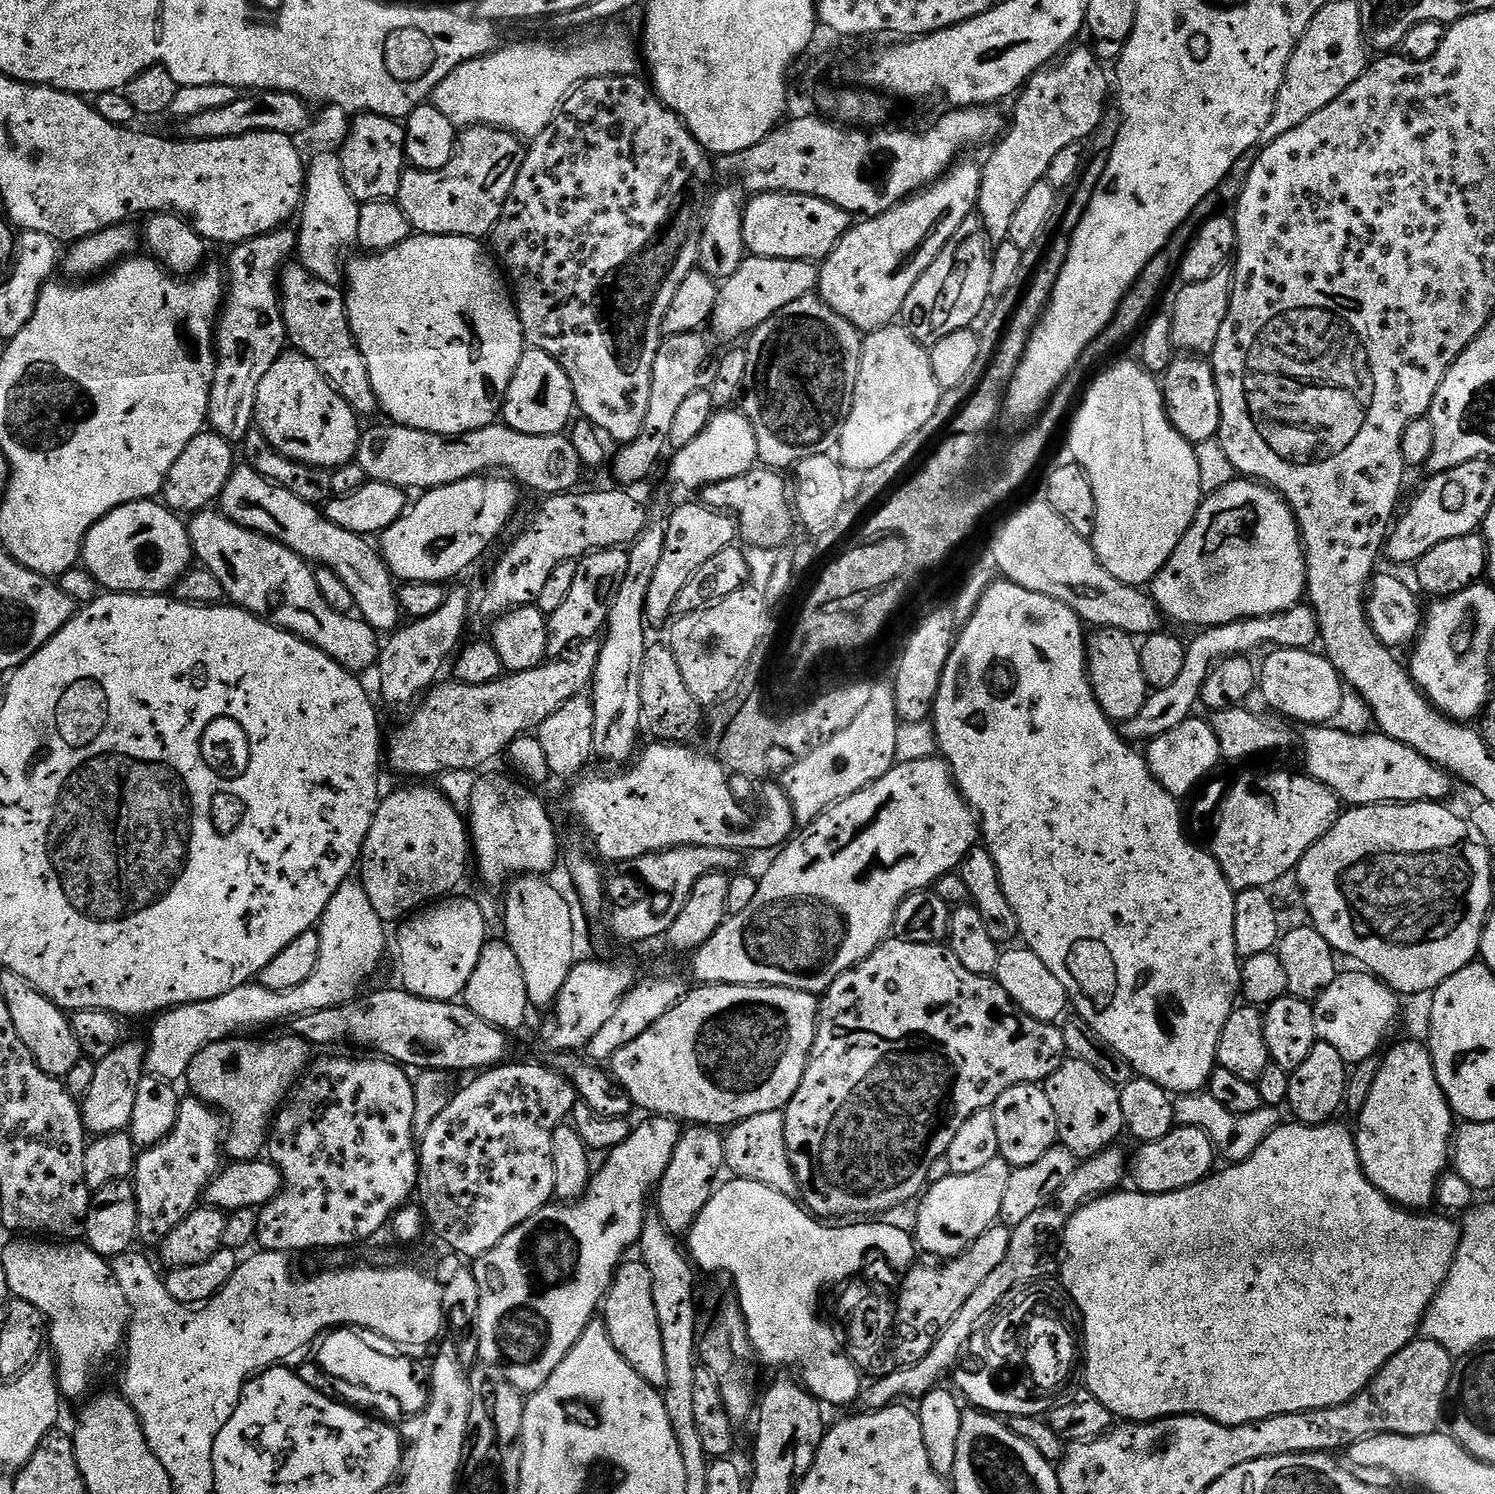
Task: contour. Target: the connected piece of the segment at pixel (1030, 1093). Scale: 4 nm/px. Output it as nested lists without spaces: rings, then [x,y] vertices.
[[[1040,1084],[1010,1086],[1010,1090],[998,1098],[990,1111],[994,1118],[994,1130],[998,1130],[999,1156],[1011,1168],[1031,1166],[1058,1143],[1058,1118]]]

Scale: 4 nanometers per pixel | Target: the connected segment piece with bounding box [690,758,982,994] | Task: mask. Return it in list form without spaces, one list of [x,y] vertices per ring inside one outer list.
[[[942,758],[930,760],[897,763],[882,778],[873,784],[867,784],[862,790],[850,794],[845,800],[828,807],[817,820],[803,825],[793,835],[787,844],[775,853],[776,861],[765,870],[764,876],[759,877],[758,894],[754,894],[754,902],[746,906],[746,910],[733,912],[725,919],[720,928],[705,944],[691,953],[692,976],[701,985],[709,984],[773,984],[775,988],[793,988],[813,994],[823,994],[832,985],[834,978],[838,978],[846,970],[850,970],[859,960],[864,960],[885,940],[892,936],[892,923],[898,914],[898,906],[910,894],[931,889],[938,878],[955,873],[964,855],[977,847],[982,833],[978,823],[977,813],[964,801],[960,789],[952,778],[952,771]]]

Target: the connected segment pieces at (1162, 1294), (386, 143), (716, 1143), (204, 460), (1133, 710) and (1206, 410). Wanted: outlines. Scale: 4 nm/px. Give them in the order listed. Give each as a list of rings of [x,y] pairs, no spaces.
[[[1299,1122],[1291,1123],[1281,1123],[1280,1127],[1275,1128],[1264,1139],[1262,1146],[1258,1146],[1258,1150],[1254,1150],[1254,1154],[1250,1154],[1248,1160],[1229,1163],[1225,1172],[1213,1171],[1211,1176],[1198,1181],[1194,1186],[1186,1186],[1182,1190],[1174,1190],[1166,1194],[1146,1194],[1135,1190],[1129,1190],[1129,1192],[1117,1190],[1108,1193],[1106,1196],[1097,1196],[1096,1199],[1091,1200],[1083,1208],[1079,1208],[1069,1220],[1067,1226],[1064,1227],[1062,1237],[1063,1255],[1077,1269],[1084,1268],[1084,1272],[1074,1270],[1069,1278],[1072,1288],[1076,1288],[1076,1293],[1079,1294],[1082,1305],[1086,1306],[1086,1313],[1088,1314],[1087,1353],[1084,1362],[1083,1383],[1092,1391],[1094,1398],[1098,1398],[1098,1402],[1102,1402],[1102,1406],[1106,1406],[1106,1410],[1112,1412],[1113,1417],[1124,1422],[1147,1422],[1161,1420],[1167,1416],[1204,1416],[1216,1424],[1242,1426],[1243,1424],[1253,1424],[1259,1420],[1269,1420],[1282,1414],[1298,1414],[1299,1412],[1309,1412],[1319,1408],[1342,1406],[1346,1402],[1350,1402],[1350,1398],[1357,1396],[1376,1377],[1376,1373],[1382,1370],[1382,1366],[1386,1366],[1386,1362],[1390,1358],[1394,1358],[1394,1354],[1398,1354],[1398,1350],[1405,1348],[1411,1340],[1417,1339],[1424,1322],[1426,1310],[1430,1306],[1430,1302],[1435,1298],[1436,1291],[1442,1286],[1444,1279],[1447,1278],[1450,1266],[1456,1257],[1456,1251],[1460,1245],[1460,1228],[1457,1221],[1455,1224],[1454,1221],[1447,1220],[1446,1217],[1448,1216],[1444,1214],[1440,1214],[1442,1216],[1421,1214],[1419,1211],[1402,1208],[1399,1204],[1393,1204],[1392,1201],[1386,1199],[1369,1182],[1362,1170],[1360,1155],[1356,1149],[1356,1137],[1351,1127],[1347,1128],[1344,1124],[1336,1124],[1337,1122],[1317,1125]]]
[[[373,112],[353,115],[350,121],[348,137],[338,151],[342,174],[350,194],[360,204],[369,204],[375,200],[395,201],[400,194],[400,179],[406,171],[404,124]]]
[[[692,1126],[681,1135],[678,1146],[670,1158],[670,1166],[666,1166],[666,1174],[660,1179],[654,1192],[655,1207],[662,1222],[673,1234],[687,1233],[692,1227],[698,1214],[712,1197],[714,1185],[717,1183],[716,1175],[722,1172],[723,1168],[724,1136],[717,1129]]]
[[[211,430],[196,435],[182,450],[178,462],[170,466],[170,474],[164,478],[162,503],[164,507],[177,514],[195,514],[211,509],[217,503],[230,478],[234,461],[232,461],[233,445],[226,438]]]
[[[1113,628],[1097,631],[1095,635],[1093,640],[1091,637],[1087,641],[1086,647],[1088,649],[1088,680],[1092,683],[1096,700],[1102,706],[1104,713],[1108,715],[1108,719],[1113,722],[1123,722],[1134,718],[1138,710],[1142,710],[1150,691],[1146,676],[1142,674],[1140,644],[1122,630]]]
[[[1180,354],[1162,374],[1164,409],[1178,434],[1192,445],[1215,440],[1220,434],[1222,406],[1218,398],[1218,382],[1211,359],[1200,354]]]

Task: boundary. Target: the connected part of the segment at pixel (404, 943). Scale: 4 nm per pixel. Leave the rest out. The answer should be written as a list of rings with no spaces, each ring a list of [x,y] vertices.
[[[450,896],[414,912],[400,925],[398,954],[405,991],[430,1001],[455,1001],[469,984],[488,942],[485,915],[473,897]]]

